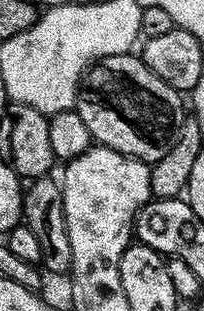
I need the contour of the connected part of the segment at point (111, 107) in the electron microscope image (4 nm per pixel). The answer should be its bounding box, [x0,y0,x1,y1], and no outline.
[75,52,186,163]

